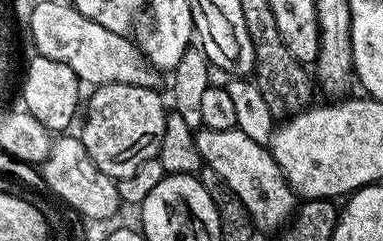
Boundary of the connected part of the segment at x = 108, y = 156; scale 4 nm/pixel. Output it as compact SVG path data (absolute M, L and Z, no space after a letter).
M126 83L97 85L91 90L92 98L87 98L82 113L84 126L78 131L78 138L85 145L89 159L106 176L119 179L134 175L146 159L159 157L162 135L166 135L166 119L169 110L164 109L164 101L156 89L147 89Z

